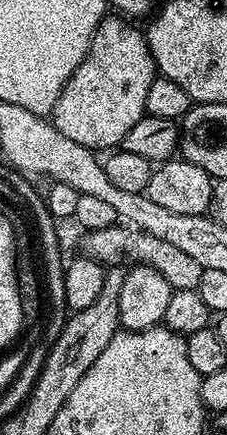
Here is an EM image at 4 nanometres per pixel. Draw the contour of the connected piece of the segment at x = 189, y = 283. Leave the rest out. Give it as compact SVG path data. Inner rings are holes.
M116 224L107 230L88 232L82 237L81 248L90 259L99 260L104 264L124 262L157 269L167 282L177 289L196 289L202 277L203 268L193 258L183 253L183 250L178 250L155 235L132 226Z

